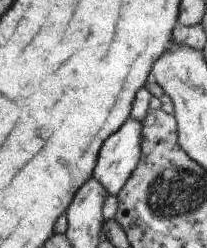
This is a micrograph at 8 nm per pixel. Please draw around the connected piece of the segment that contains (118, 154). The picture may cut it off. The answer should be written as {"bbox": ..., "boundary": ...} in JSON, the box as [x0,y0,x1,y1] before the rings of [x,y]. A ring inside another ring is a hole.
{"bbox":[93,116,143,196],"boundary":[[[131,116],[104,142],[93,173],[104,184],[108,195],[117,196],[139,166],[143,156],[142,132],[142,122]]]}

